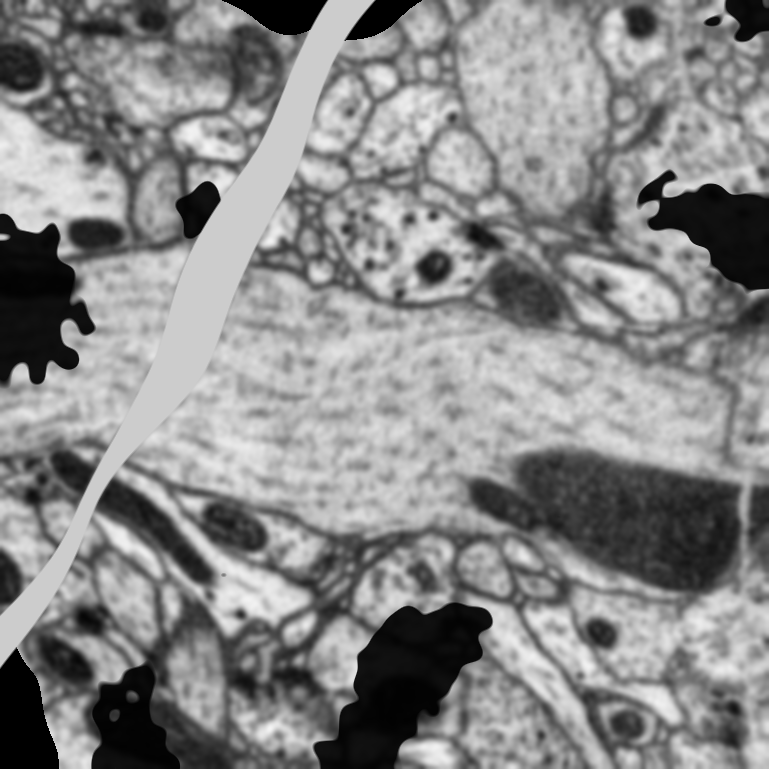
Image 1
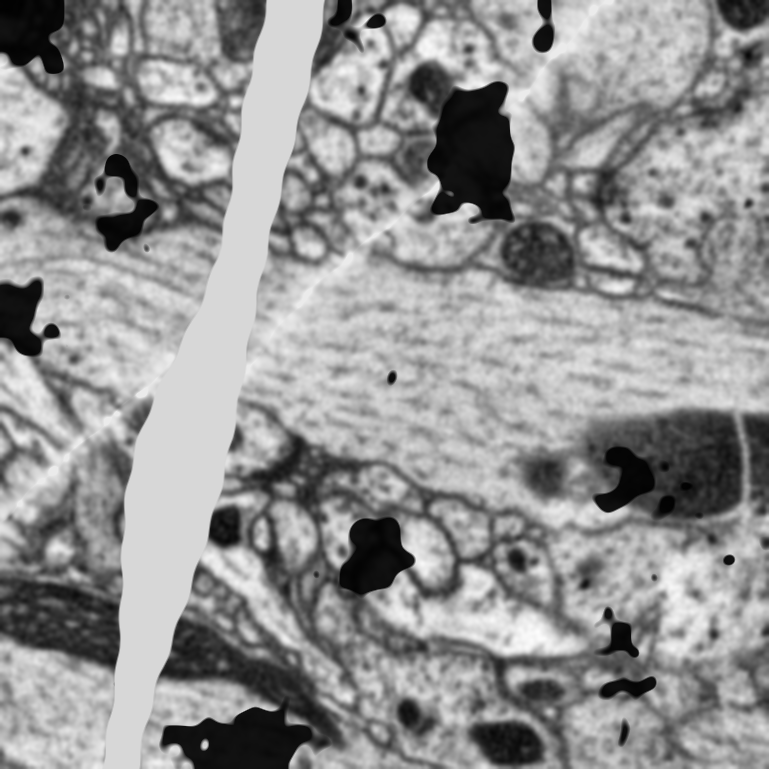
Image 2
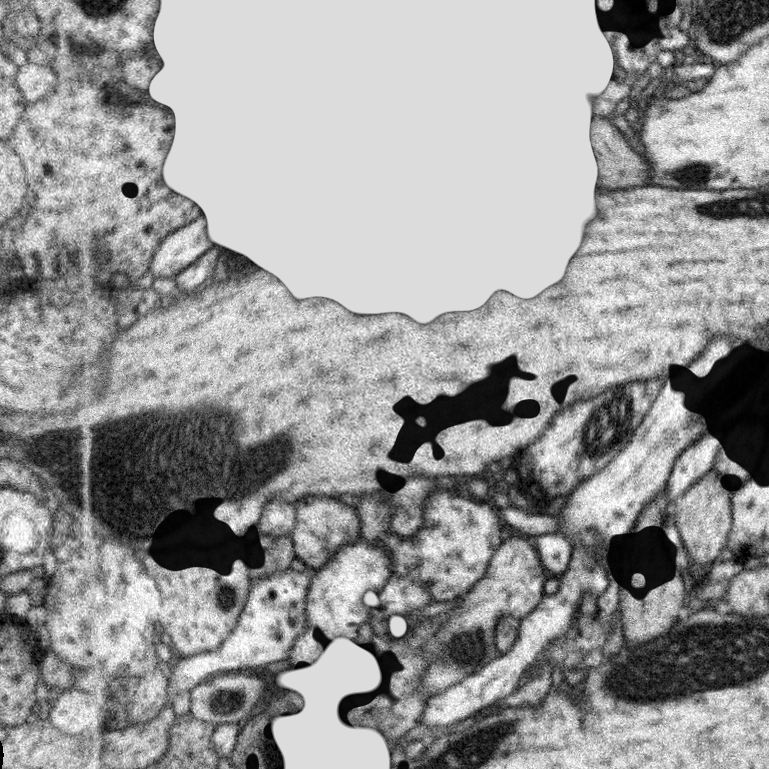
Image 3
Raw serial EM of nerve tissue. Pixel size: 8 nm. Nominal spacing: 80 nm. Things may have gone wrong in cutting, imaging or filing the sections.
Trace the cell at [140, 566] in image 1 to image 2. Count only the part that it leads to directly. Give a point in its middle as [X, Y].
[23, 436]

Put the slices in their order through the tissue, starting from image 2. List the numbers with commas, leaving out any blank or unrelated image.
2, 3, 1

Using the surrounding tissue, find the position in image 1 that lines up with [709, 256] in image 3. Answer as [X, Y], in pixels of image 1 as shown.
[81, 343]

